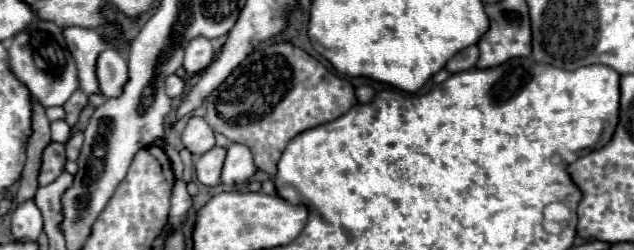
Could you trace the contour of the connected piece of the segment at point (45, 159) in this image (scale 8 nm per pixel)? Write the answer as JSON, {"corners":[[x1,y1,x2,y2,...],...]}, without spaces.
{"corners":[[50,142,44,152,42,152,42,164,40,164,40,176,38,176,38,182,44,186,44,184,50,184,60,172,62,172,62,166,66,162,66,156,64,156,64,144,60,142]]}

